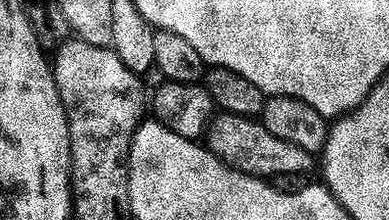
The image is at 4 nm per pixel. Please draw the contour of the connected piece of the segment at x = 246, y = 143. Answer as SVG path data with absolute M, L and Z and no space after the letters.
M217 113L208 125L206 145L227 166L232 166L252 178L270 180L274 176L282 176L282 172L307 175L314 162L313 155L298 148L298 144L286 144L286 140L278 140L278 136L266 132L263 122L237 114Z

